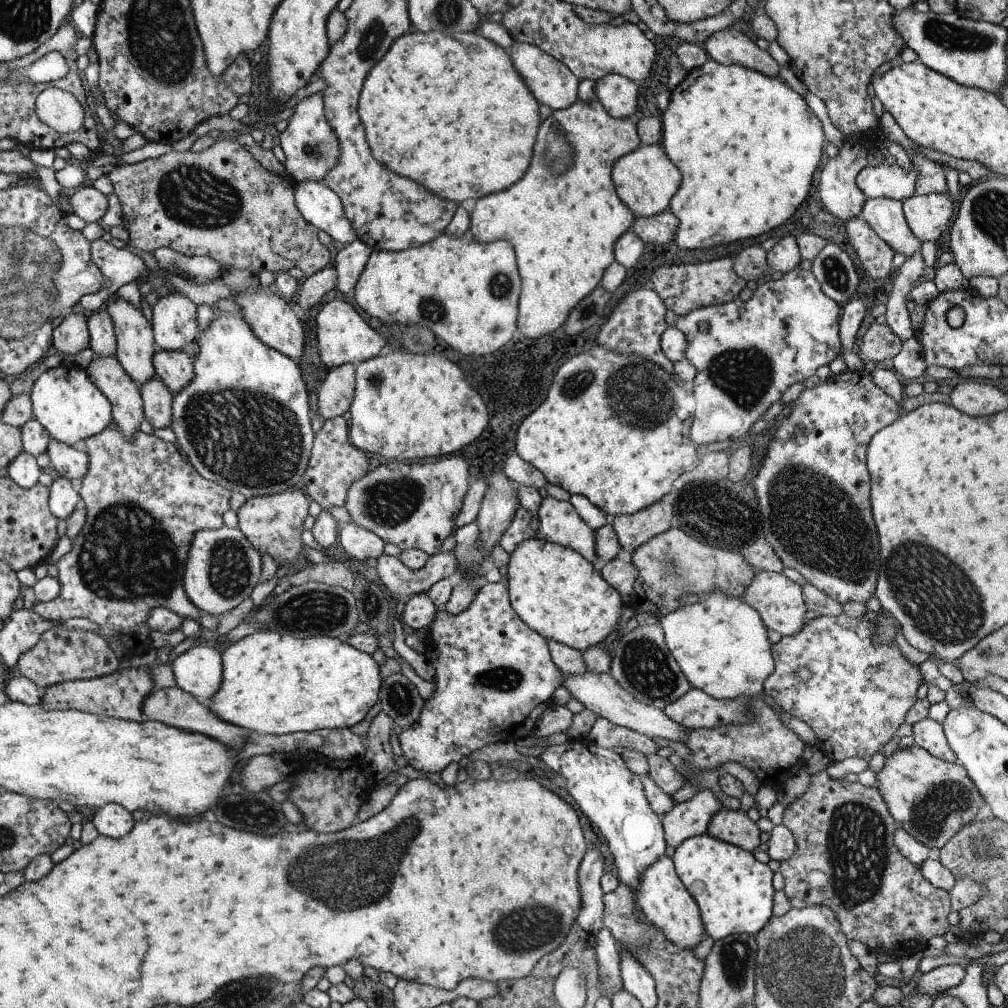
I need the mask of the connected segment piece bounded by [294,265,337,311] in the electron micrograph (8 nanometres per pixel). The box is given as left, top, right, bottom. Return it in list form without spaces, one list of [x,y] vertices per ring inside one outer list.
[[[330,265],[324,270],[319,270],[317,273],[306,277],[306,280],[300,283],[299,291],[294,300],[303,310],[308,311],[314,304],[319,304],[326,292],[336,288],[337,267]]]

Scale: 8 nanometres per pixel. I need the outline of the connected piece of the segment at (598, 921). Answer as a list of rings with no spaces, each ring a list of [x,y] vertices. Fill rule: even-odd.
[[[591,848],[585,852],[578,869],[578,884],[581,896],[581,905],[575,921],[596,936],[603,926],[603,896],[601,878],[606,871],[604,858],[598,849]]]

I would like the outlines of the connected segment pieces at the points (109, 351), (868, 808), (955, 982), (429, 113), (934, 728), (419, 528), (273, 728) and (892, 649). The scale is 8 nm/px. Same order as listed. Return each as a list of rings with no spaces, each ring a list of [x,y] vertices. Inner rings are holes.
[[[104,308],[87,318],[89,330],[88,351],[100,357],[114,357],[117,352],[117,335],[112,316]]]
[[[826,770],[822,771],[812,775],[808,790],[785,808],[782,822],[790,829],[796,843],[795,853],[779,867],[785,880],[783,891],[792,908],[829,906],[847,940],[858,940],[876,954],[897,954],[900,957],[906,954],[909,957],[922,952],[932,937],[943,936],[949,930],[950,893],[930,884],[918,866],[898,852],[893,841],[898,824],[876,786],[867,788],[846,778],[833,779]]]
[[[941,966],[930,972],[918,974],[917,987],[913,994],[926,995],[935,1001],[946,990],[958,986],[964,977],[965,969],[962,966]]]
[[[412,30],[412,32],[399,36],[384,58],[373,66],[368,78],[361,90],[359,102],[359,114],[365,127],[367,142],[374,154],[388,170],[394,171],[401,177],[409,178],[425,187],[433,195],[460,204],[464,200],[478,200],[489,194],[494,194],[506,188],[510,188],[522,178],[524,170],[530,166],[534,145],[537,139],[537,130],[540,126],[539,102],[534,98],[531,90],[526,86],[523,78],[513,67],[510,55],[500,45],[488,40],[480,35],[479,30],[471,33],[461,33],[447,35],[442,31],[430,31],[423,33]]]
[[[928,717],[913,724],[915,744],[926,749],[930,754],[946,762],[957,760],[956,754],[948,744],[943,726]]]
[[[460,454],[440,458],[438,462],[428,464],[405,464],[402,461],[387,460],[386,464],[370,468],[361,479],[350,485],[344,506],[352,523],[377,534],[385,543],[392,542],[402,551],[420,549],[431,557],[440,552],[442,542],[450,534],[454,534],[456,515],[474,480],[468,472],[468,464]]]
[[[259,631],[248,635],[239,641],[232,643],[222,653],[223,656],[223,682],[220,690],[214,698],[206,703],[214,714],[222,720],[232,723],[244,730],[254,731],[263,735],[287,735],[292,733],[315,731],[316,729],[339,729],[350,728],[358,724],[372,705],[380,700],[381,684],[384,676],[381,676],[379,666],[371,654],[359,651],[357,648],[344,642],[344,638],[317,636],[305,639],[297,639],[290,635],[281,635],[272,631]]]
[[[840,613],[833,617],[819,616],[804,623],[803,629],[798,632],[798,634],[783,636],[778,643],[772,645],[772,656],[774,657],[775,669],[764,681],[763,693],[766,694],[766,696],[770,696],[772,700],[775,700],[776,704],[778,704],[784,712],[788,712],[788,714],[800,718],[802,722],[806,722],[816,733],[818,740],[817,747],[829,756],[832,761],[844,760],[844,758],[850,758],[851,756],[859,756],[861,759],[869,762],[876,752],[882,751],[888,742],[890,742],[890,739],[896,737],[896,730],[905,722],[906,713],[917,701],[916,690],[918,690],[920,684],[923,683],[919,666],[911,664],[902,656],[896,642],[889,643],[888,645],[880,645],[877,642],[877,635],[873,634],[876,627],[877,623],[875,620],[864,621],[858,617],[850,617],[845,613]],[[804,666],[810,668],[810,679],[804,680],[803,682],[802,678],[800,678],[800,674],[798,674],[798,670],[802,670]]]

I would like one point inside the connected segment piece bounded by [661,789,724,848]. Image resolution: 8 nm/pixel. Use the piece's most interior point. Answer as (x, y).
(690, 818)

